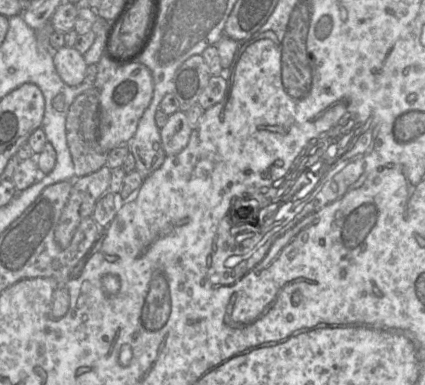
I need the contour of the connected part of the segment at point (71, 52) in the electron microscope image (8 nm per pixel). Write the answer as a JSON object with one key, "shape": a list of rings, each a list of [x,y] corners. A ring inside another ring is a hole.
{"shape":[[[62,47],[53,53],[53,61],[61,79],[69,86],[80,85],[86,75],[84,56],[74,47]]]}

